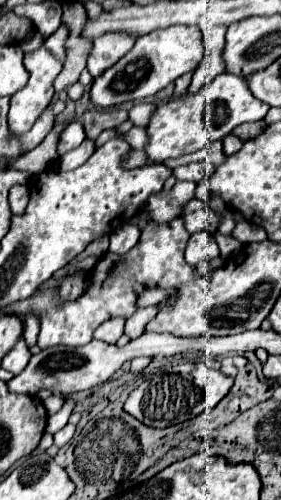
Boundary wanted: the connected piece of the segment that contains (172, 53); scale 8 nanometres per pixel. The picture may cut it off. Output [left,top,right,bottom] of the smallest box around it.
[90,26,206,108]

